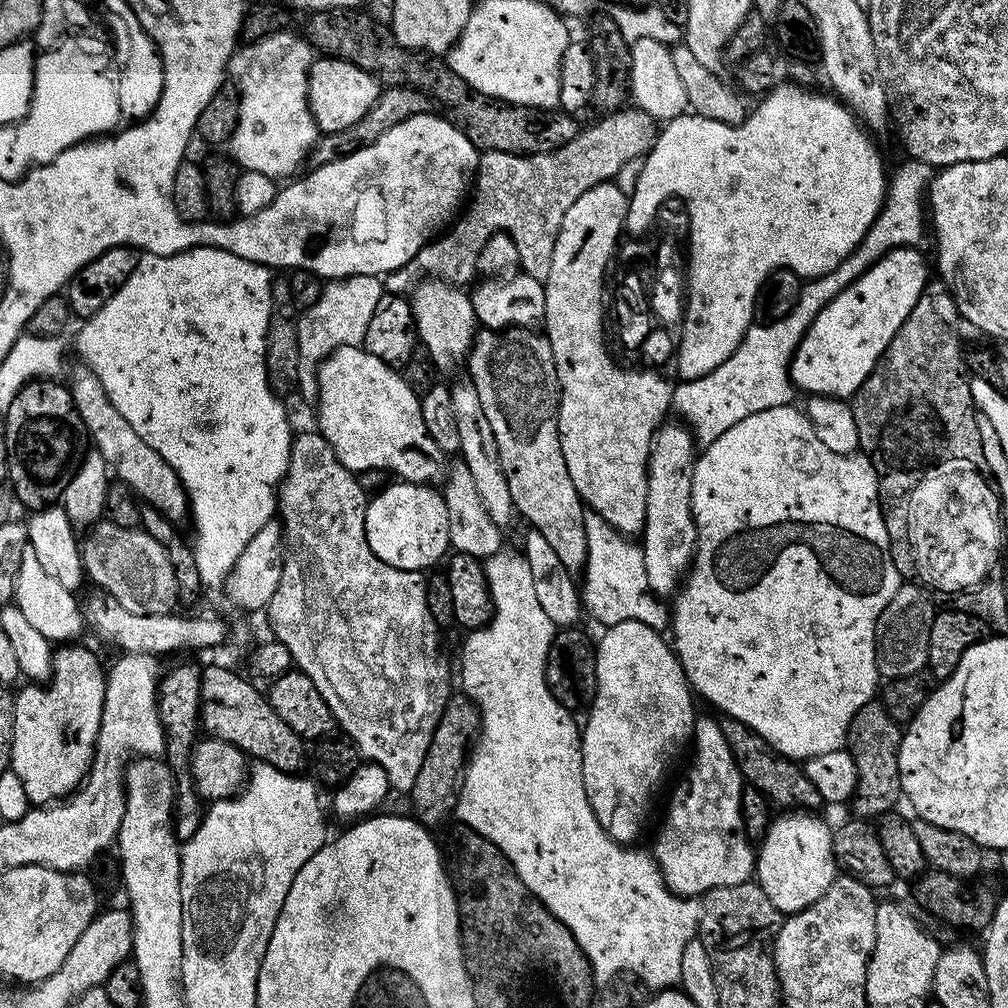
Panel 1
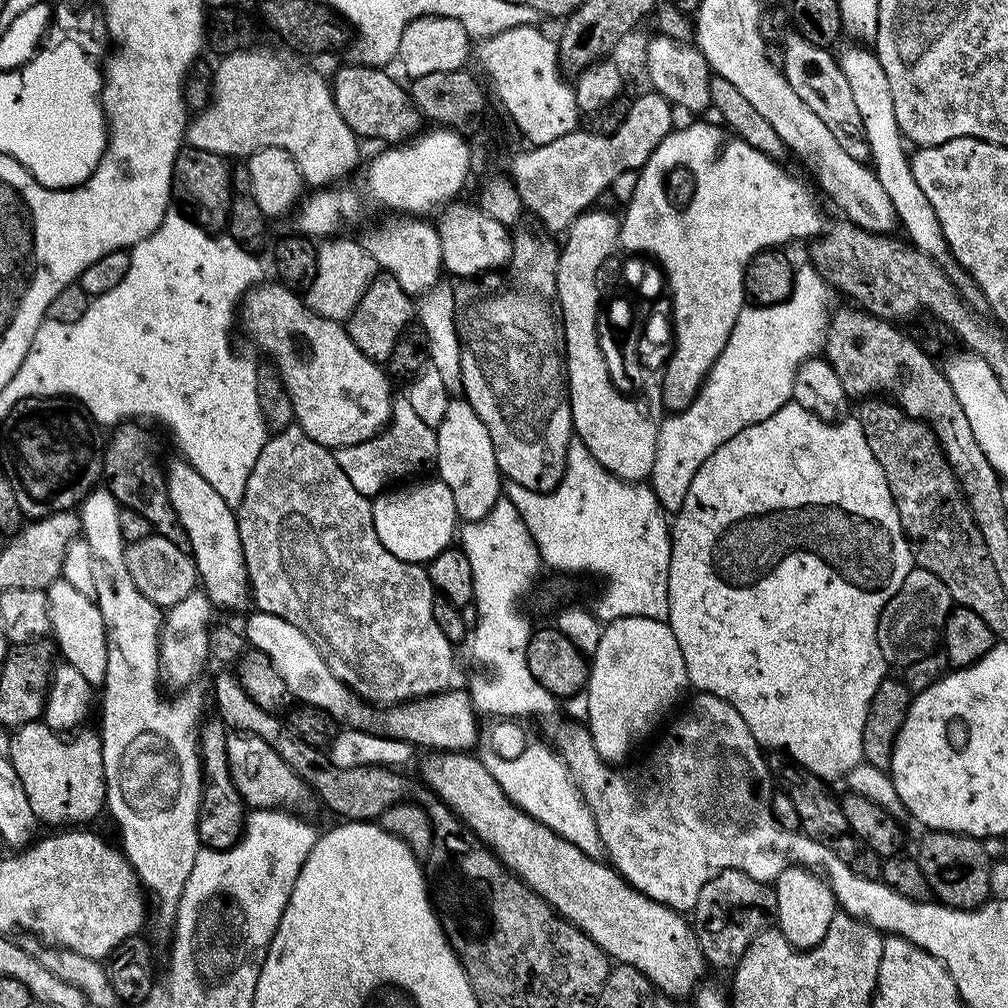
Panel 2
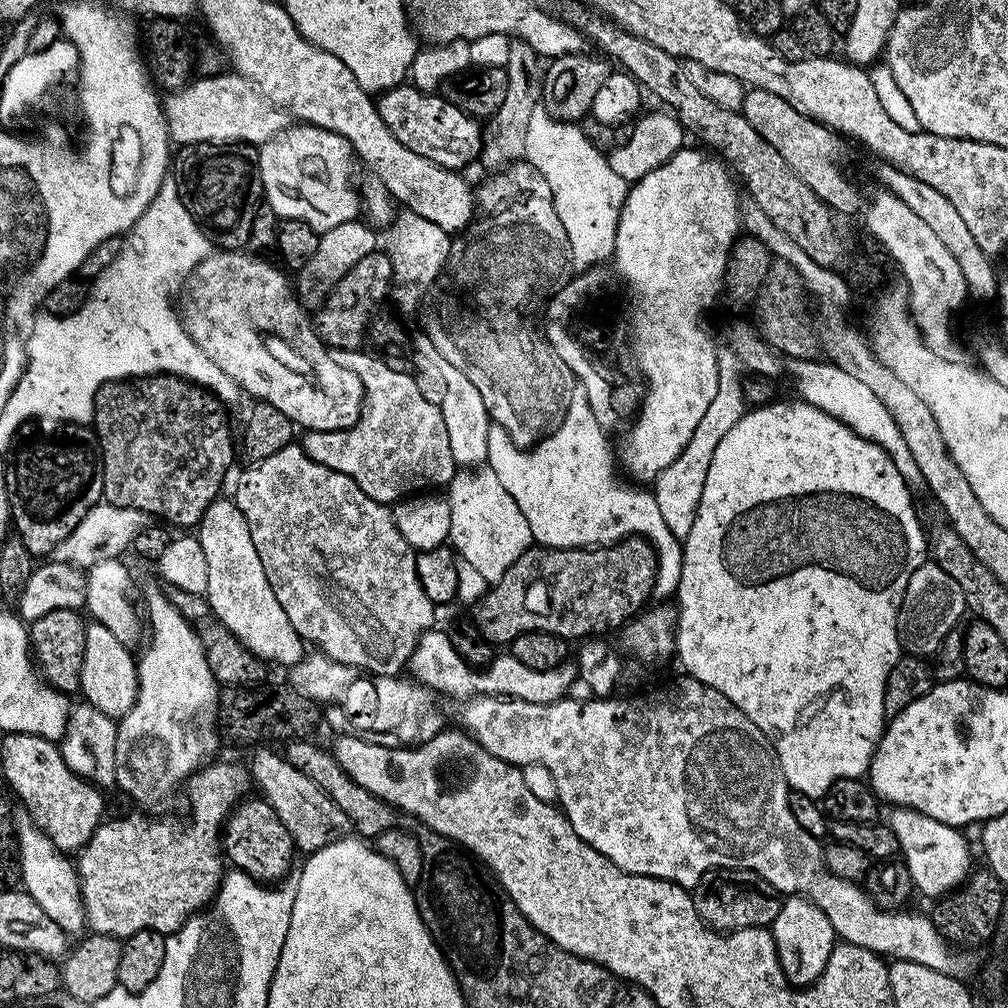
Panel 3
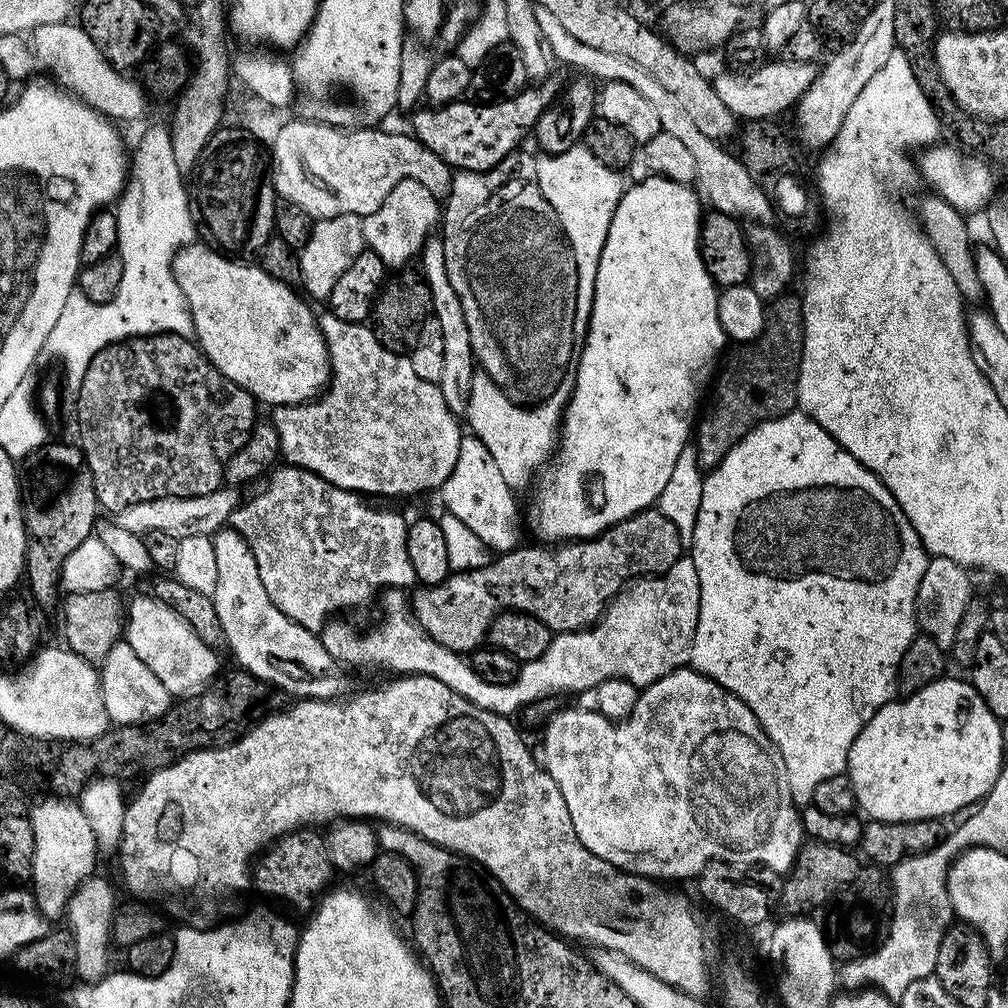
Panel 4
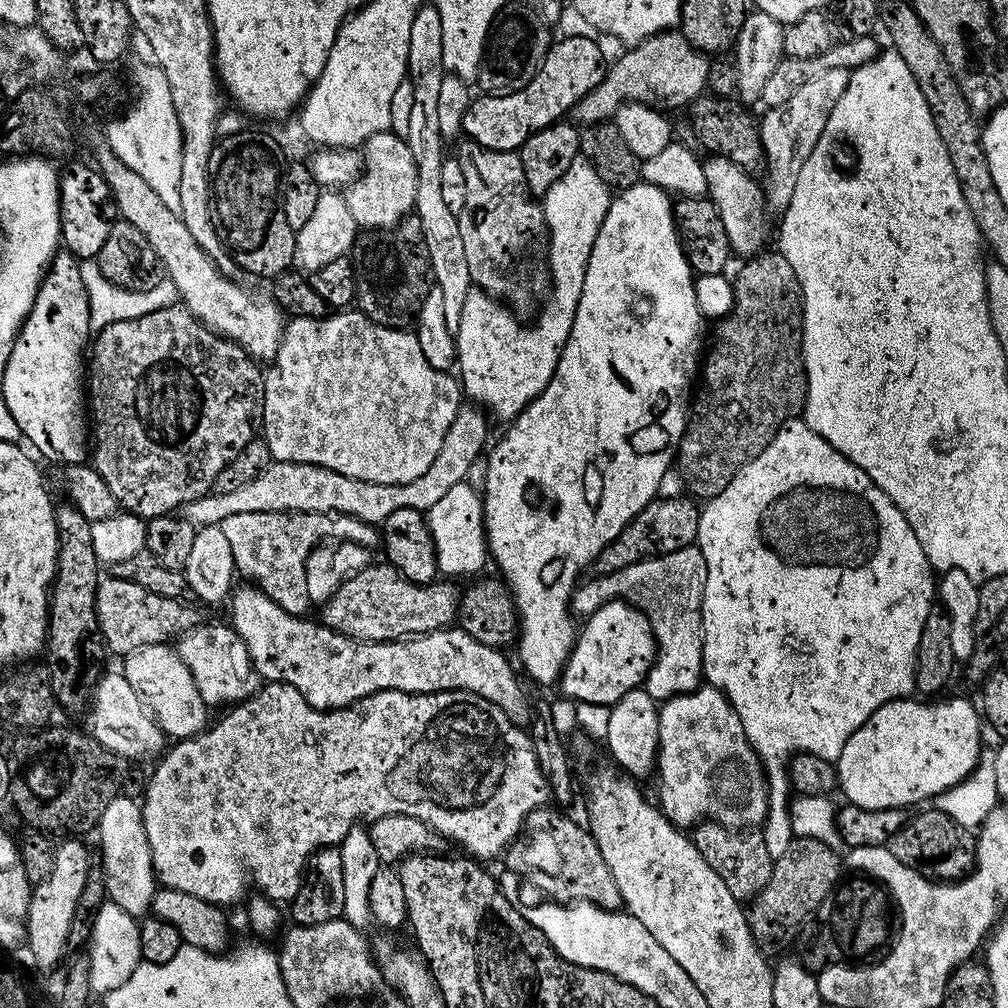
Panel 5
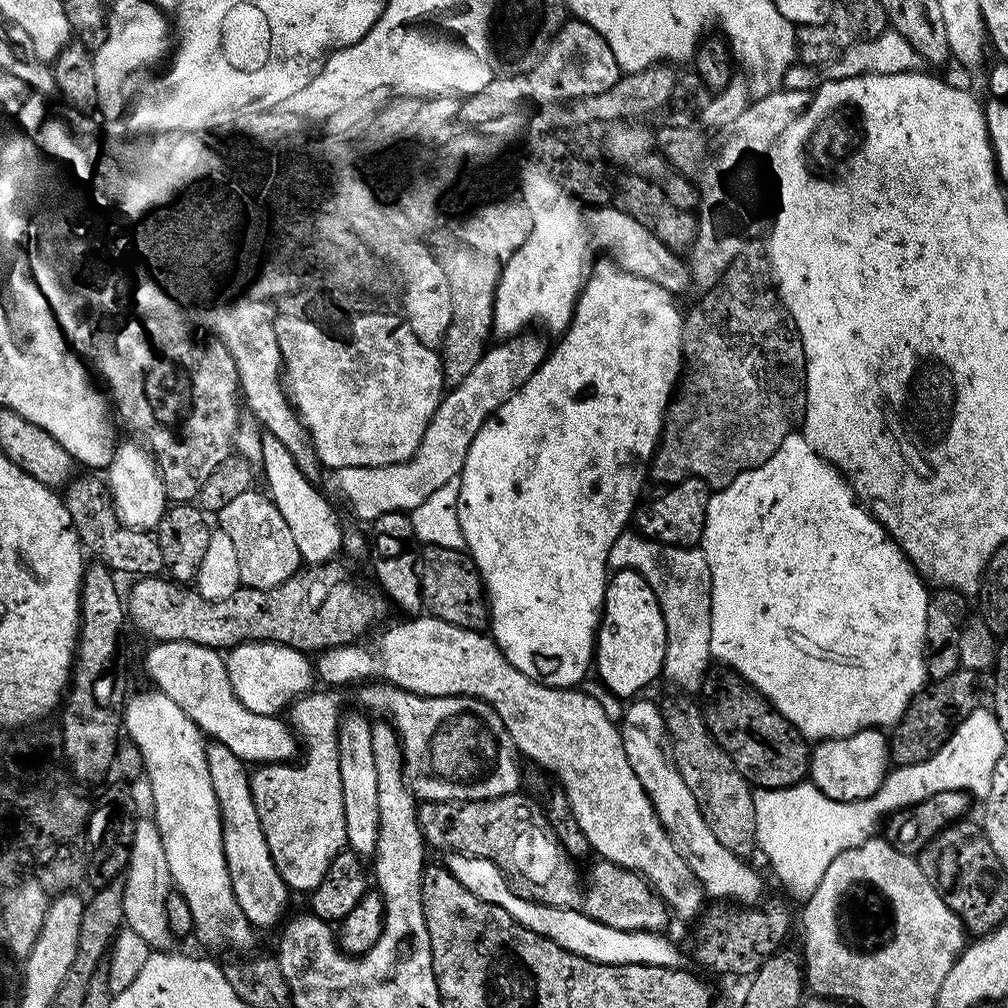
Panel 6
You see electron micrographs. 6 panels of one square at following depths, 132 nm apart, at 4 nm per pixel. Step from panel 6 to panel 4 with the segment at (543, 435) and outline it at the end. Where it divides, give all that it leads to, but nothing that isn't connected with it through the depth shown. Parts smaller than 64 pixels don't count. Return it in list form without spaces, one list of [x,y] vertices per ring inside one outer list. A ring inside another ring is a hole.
[[[651,176],[645,180],[635,181],[625,191],[624,197],[614,210],[614,218],[606,234],[606,246],[602,250],[602,258],[598,258],[598,278],[594,278],[594,302],[592,317],[588,319],[588,333],[582,337],[581,344],[584,345],[581,348],[579,345],[578,359],[574,364],[576,381],[572,384],[572,397],[569,398],[564,412],[562,408],[562,423],[558,428],[558,447],[551,461],[552,469],[545,474],[544,481],[536,492],[536,509],[532,512],[532,520],[536,523],[537,534],[544,539],[541,541],[591,540],[593,536],[599,536],[610,526],[629,520],[635,512],[653,507],[659,501],[666,482],[670,482],[670,473],[674,470],[674,462],[678,462],[678,454],[682,454],[682,450],[689,447],[690,437],[694,432],[694,421],[697,419],[696,403],[699,402],[704,387],[707,384],[709,387],[713,383],[714,373],[721,363],[722,353],[725,351],[724,344],[726,345],[722,322],[718,318],[718,285],[710,278],[700,253],[700,204],[702,205],[701,197],[689,185],[679,184],[661,176]]]

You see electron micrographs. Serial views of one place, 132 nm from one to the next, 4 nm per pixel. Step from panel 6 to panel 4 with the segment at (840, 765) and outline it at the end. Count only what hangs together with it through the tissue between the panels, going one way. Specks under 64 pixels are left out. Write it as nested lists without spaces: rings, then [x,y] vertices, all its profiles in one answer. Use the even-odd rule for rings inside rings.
[[[941,678],[930,682],[930,686],[920,688],[918,691],[905,695],[904,700],[899,698],[893,699],[891,702],[884,704],[870,718],[870,722],[866,722],[866,726],[862,726],[862,730],[858,734],[858,738],[854,738],[854,746],[850,746],[850,754],[848,755],[848,766],[846,775],[850,778],[850,782],[854,786],[854,794],[859,811],[865,812],[868,820],[881,820],[882,822],[906,822],[907,820],[931,820],[939,821],[939,816],[955,817],[964,808],[972,808],[983,800],[984,795],[988,793],[994,786],[994,782],[1000,773],[1000,767],[1006,762],[1004,756],[1004,732],[1002,722],[990,710],[990,706],[986,706],[986,702],[982,702],[982,698],[978,694],[978,690],[967,679],[964,680],[948,680],[949,678]]]

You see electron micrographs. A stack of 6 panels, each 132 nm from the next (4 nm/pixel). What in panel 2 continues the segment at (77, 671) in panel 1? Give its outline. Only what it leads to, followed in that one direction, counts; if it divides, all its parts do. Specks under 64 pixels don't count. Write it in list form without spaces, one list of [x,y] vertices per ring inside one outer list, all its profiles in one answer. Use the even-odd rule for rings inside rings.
[[[43,722],[24,724],[11,733],[8,759],[12,761],[14,770],[22,782],[22,790],[26,790],[26,798],[30,798],[30,810],[34,810],[37,821],[44,824],[60,824],[56,826],[84,826],[106,808],[108,795],[104,781],[102,766],[102,746],[99,731],[77,731],[69,740],[63,740],[57,729],[49,728]]]

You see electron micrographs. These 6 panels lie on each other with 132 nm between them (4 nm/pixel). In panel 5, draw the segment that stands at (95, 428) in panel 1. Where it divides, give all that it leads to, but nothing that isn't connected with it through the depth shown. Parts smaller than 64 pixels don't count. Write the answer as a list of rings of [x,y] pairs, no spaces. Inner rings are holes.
[[[237,587],[231,593],[231,627],[246,642],[246,650],[261,677],[268,682],[292,684],[310,706],[331,710],[344,708],[375,692],[469,692],[486,698],[512,724],[527,725],[530,697],[524,693],[514,669],[499,648],[482,646],[458,626],[440,628],[406,640],[366,644],[338,634],[322,622],[291,616],[263,590]]]

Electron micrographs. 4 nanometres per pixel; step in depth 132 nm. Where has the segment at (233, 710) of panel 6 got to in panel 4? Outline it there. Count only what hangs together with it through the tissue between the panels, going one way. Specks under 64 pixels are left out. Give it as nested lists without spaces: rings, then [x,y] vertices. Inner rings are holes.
[[[117,642],[106,654],[99,665],[100,693],[106,706],[106,714],[113,725],[143,724],[159,721],[160,715],[166,711],[170,697],[166,686],[154,678],[154,670],[130,650],[127,642]]]

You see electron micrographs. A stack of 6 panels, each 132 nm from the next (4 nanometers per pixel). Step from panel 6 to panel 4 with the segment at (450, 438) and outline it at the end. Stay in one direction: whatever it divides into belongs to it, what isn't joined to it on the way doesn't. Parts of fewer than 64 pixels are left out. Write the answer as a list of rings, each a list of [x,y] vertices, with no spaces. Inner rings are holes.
[[[221,486],[210,494],[194,498],[156,498],[148,502],[134,503],[117,513],[116,522],[124,530],[136,535],[144,535],[152,530],[161,531],[175,540],[181,541],[194,536],[215,536],[232,519],[232,511],[241,504],[242,496],[232,486]]]

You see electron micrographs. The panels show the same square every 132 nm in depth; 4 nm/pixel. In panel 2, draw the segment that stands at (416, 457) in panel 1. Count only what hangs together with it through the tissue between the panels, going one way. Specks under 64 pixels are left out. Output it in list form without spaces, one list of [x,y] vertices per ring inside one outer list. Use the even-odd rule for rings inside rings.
[[[261,282],[245,294],[238,316],[280,372],[294,406],[295,423],[329,450],[379,436],[392,418],[394,393],[388,385],[389,373],[350,342],[341,321],[314,314],[297,293],[279,282],[268,283]]]

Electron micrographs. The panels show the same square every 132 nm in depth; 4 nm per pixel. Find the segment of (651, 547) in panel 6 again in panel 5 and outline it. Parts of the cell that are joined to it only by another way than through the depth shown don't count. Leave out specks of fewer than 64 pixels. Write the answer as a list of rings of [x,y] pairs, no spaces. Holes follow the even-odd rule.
[[[699,546],[674,550],[670,554],[648,556],[645,560],[634,562],[630,566],[622,566],[622,570],[614,570],[603,574],[593,575],[593,580],[585,579],[573,592],[571,607],[577,613],[591,614],[602,607],[607,600],[625,600],[632,604],[646,618],[652,627],[656,639],[656,661],[652,664],[648,677],[644,679],[643,689],[658,702],[663,702],[694,692],[701,687],[704,667],[702,666],[702,602],[706,590],[706,558],[702,558]]]

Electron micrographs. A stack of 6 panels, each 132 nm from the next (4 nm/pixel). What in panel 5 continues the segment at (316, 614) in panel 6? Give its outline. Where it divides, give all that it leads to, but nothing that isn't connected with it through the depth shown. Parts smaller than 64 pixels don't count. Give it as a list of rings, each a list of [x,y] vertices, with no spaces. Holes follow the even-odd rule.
[[[380,562],[356,571],[338,586],[336,593],[322,605],[322,623],[338,634],[348,636],[366,644],[381,644],[387,640],[406,640],[410,636],[421,636],[427,632],[436,632],[447,628],[456,620],[456,607],[460,604],[460,592],[452,582],[433,582],[415,584],[410,582],[392,564]],[[105,575],[96,588],[96,617],[104,636],[105,649],[111,655],[113,652],[117,658],[123,658],[139,648],[168,644],[185,636],[201,623],[202,617],[198,609],[184,602],[180,598],[150,594],[150,590],[146,590],[146,586],[138,586],[138,582]]]

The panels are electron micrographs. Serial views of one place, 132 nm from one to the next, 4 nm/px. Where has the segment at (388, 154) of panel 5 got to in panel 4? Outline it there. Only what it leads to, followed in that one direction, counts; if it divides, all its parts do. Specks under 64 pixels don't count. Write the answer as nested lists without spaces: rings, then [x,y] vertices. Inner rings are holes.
[[[400,180],[386,194],[382,206],[374,210],[374,214],[363,217],[364,221],[364,243],[382,262],[392,270],[400,270],[411,260],[415,261],[420,253],[424,251],[424,244],[437,231],[442,220],[442,204],[437,200],[422,182],[417,180]]]

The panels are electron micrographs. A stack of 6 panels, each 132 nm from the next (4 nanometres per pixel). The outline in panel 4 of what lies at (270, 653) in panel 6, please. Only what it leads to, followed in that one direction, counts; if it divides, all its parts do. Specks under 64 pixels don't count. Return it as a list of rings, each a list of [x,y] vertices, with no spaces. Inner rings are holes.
[[[150,594],[136,596],[126,604],[126,623],[122,633],[123,639],[154,670],[154,678],[166,686],[169,697],[183,698],[197,696],[199,692],[211,685],[221,671],[217,649],[211,648],[170,606],[158,602]]]

